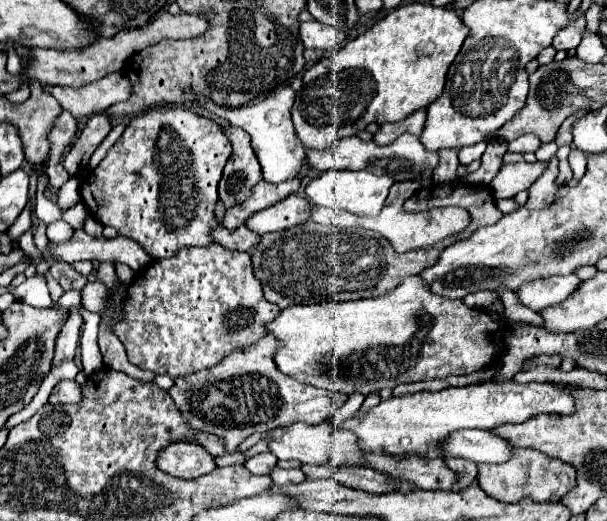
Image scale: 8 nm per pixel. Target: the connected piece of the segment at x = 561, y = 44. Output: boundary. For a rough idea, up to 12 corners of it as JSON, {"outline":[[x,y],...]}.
{"outline":[[585,18],[563,28],[555,38],[555,50],[573,50],[581,42]]}

